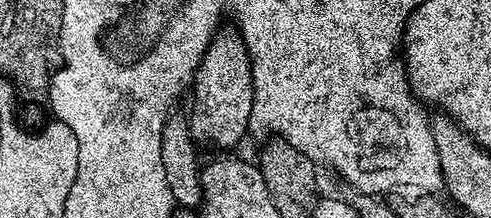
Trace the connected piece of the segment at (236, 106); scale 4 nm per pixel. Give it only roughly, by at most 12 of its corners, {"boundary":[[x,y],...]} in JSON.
{"boundary":[[221,27],[196,67],[188,129],[204,149],[247,137],[252,63]]}

